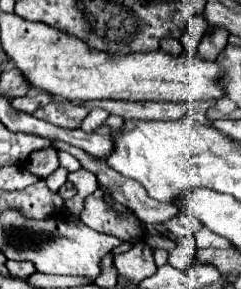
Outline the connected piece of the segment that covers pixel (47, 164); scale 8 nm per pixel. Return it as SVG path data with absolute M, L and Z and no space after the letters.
M55 149L35 151L35 153L29 157L29 163L27 163L27 169L29 169L31 173L39 175L41 179L45 179L47 175L51 175L57 167L59 167L59 159L57 159L57 151L55 151Z

